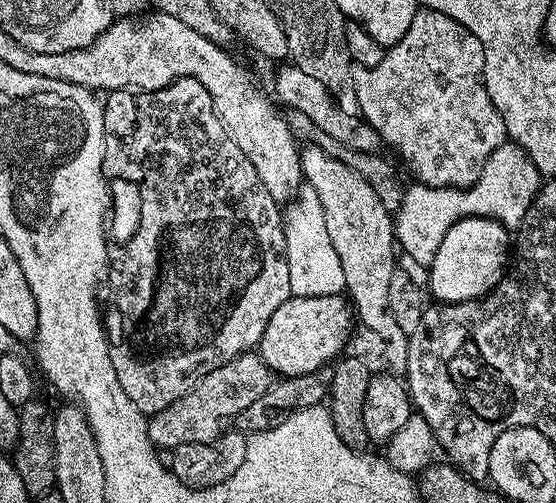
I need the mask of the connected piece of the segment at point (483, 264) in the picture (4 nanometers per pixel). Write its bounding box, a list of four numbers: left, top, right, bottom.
[427,218,511,304]

